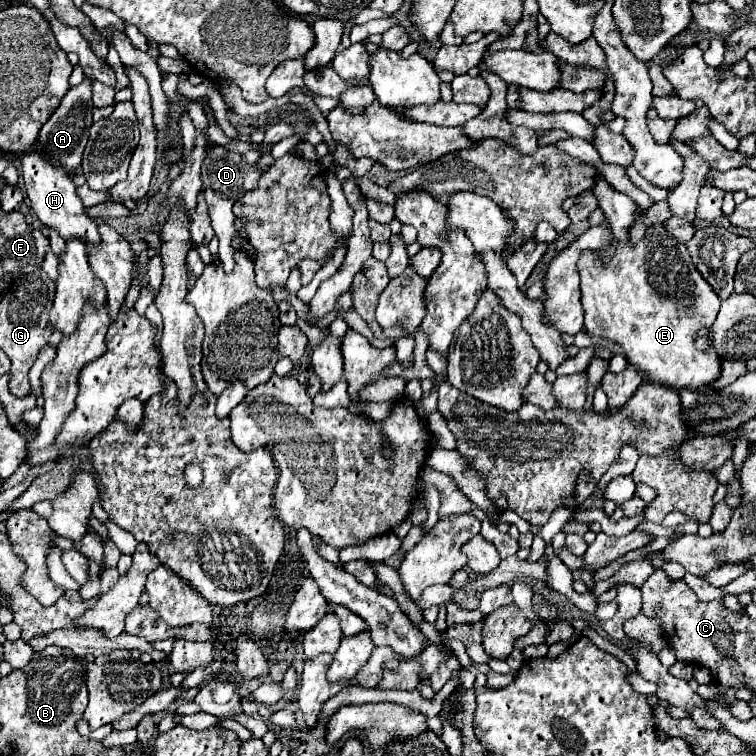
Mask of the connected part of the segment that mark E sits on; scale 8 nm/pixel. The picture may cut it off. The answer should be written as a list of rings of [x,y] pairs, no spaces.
[[[596,180],[592,192],[600,200],[600,210],[618,242],[610,262],[602,262],[590,250],[584,250],[578,260],[588,334],[620,344],[628,362],[636,364],[654,384],[676,390],[712,384],[720,376],[720,360],[712,352],[700,352],[694,346],[694,338],[704,336],[716,320],[720,298],[690,262],[686,244],[662,232],[662,222],[650,224],[644,238],[632,244],[630,230],[646,210],[606,180]]]

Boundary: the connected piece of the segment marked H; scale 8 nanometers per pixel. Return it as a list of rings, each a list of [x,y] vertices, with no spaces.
[[[26,152],[22,154],[20,160],[20,174],[24,178],[24,188],[26,188],[26,196],[30,198],[30,206],[44,226],[58,230],[64,240],[72,240],[72,238],[86,240],[88,248],[100,244],[96,222],[86,214],[86,208],[76,194],[76,186],[68,170],[46,162],[38,152]]]

